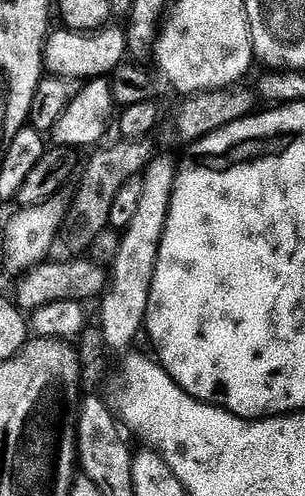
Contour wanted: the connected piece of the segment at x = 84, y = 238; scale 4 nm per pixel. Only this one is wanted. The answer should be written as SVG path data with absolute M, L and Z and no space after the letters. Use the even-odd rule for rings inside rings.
M121 139L118 142L118 145L106 144L104 147L94 148L92 150L93 158L86 165L84 162L83 172L80 174L80 177L82 176L81 187L73 209L71 207L73 227L69 234L67 231L53 246L52 256L56 260L71 261L84 258L88 254L91 243L95 243L95 235L110 228L109 216L111 215L111 203L115 203L115 195L119 195L119 191L123 191L123 187L131 178L141 177L155 156L155 150L149 146L148 140Z

